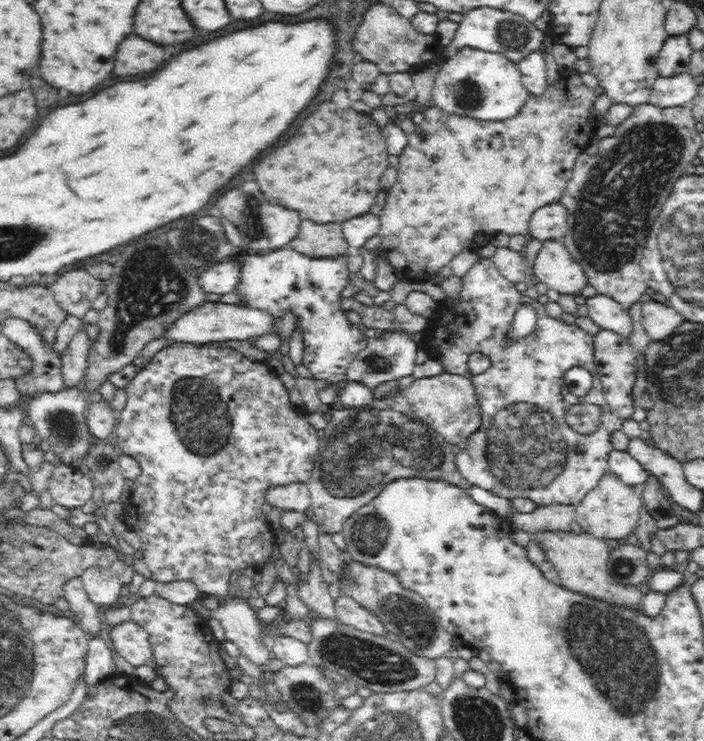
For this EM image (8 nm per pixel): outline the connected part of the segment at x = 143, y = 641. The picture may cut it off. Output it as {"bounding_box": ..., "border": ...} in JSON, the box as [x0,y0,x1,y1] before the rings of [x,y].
{"bounding_box":[110,621,157,670],"border":[[[128,621],[116,626],[110,636],[116,652],[135,670],[143,667],[157,668],[154,648],[144,629]]]}

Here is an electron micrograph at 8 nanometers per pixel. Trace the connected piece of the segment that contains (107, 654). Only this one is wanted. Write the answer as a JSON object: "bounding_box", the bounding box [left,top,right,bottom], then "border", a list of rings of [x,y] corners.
{"bounding_box":[85,632,116,684],"border":[[[99,632],[88,636],[87,643],[89,647],[85,659],[87,684],[98,684],[116,672],[115,664],[111,659],[112,651]]]}

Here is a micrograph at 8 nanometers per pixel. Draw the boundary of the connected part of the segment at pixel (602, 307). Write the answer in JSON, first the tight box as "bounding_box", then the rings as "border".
{"bounding_box":[584,293,630,337],"border":[[[596,293],[595,296],[586,297],[584,304],[588,316],[601,330],[615,332],[623,337],[630,334],[630,315],[613,298]]]}

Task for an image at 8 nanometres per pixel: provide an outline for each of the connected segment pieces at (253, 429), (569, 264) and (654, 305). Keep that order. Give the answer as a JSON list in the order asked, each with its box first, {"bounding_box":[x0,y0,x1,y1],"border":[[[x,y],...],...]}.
[{"bounding_box":[113,343,325,603],"border":[[[174,343],[158,350],[150,362],[138,370],[125,386],[128,401],[126,406],[118,412],[113,442],[122,454],[134,457],[134,460],[138,461],[141,473],[136,480],[131,482],[130,498],[123,501],[123,522],[140,537],[143,560],[152,573],[151,578],[155,584],[191,581],[202,597],[213,596],[223,603],[232,599],[230,586],[234,583],[234,579],[242,574],[242,570],[248,570],[248,568],[262,570],[268,562],[272,562],[272,556],[276,554],[276,548],[278,548],[278,534],[276,534],[274,524],[270,524],[270,520],[266,519],[266,515],[262,513],[262,504],[266,502],[266,489],[272,485],[288,486],[293,482],[308,482],[314,470],[313,460],[321,447],[322,432],[325,430],[316,430],[308,424],[304,419],[305,412],[290,402],[289,390],[279,378],[276,378],[276,374],[270,374],[270,371],[268,365],[250,361],[240,351],[224,346],[224,344]]]},{"bounding_box":[532,240,588,295],"border":[[[561,240],[543,241],[540,252],[534,258],[532,273],[533,281],[542,282],[561,295],[580,294],[582,287],[588,283],[585,272]]]},{"bounding_box":[641,300,685,342],"border":[[[651,300],[642,303],[641,315],[642,325],[653,342],[671,337],[677,332],[677,328],[685,322],[682,315],[667,302]]]}]

